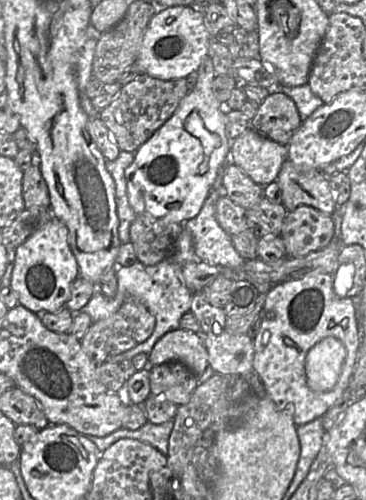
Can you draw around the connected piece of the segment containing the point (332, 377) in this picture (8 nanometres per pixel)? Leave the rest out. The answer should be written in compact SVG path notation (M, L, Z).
M326 337L307 353L305 371L309 388L318 393L329 392L337 384L346 359L346 348L334 338Z

